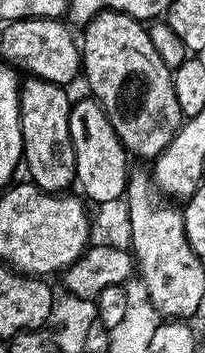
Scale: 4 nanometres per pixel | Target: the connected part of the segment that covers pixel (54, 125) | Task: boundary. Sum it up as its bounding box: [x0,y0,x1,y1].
[19,77,77,193]

